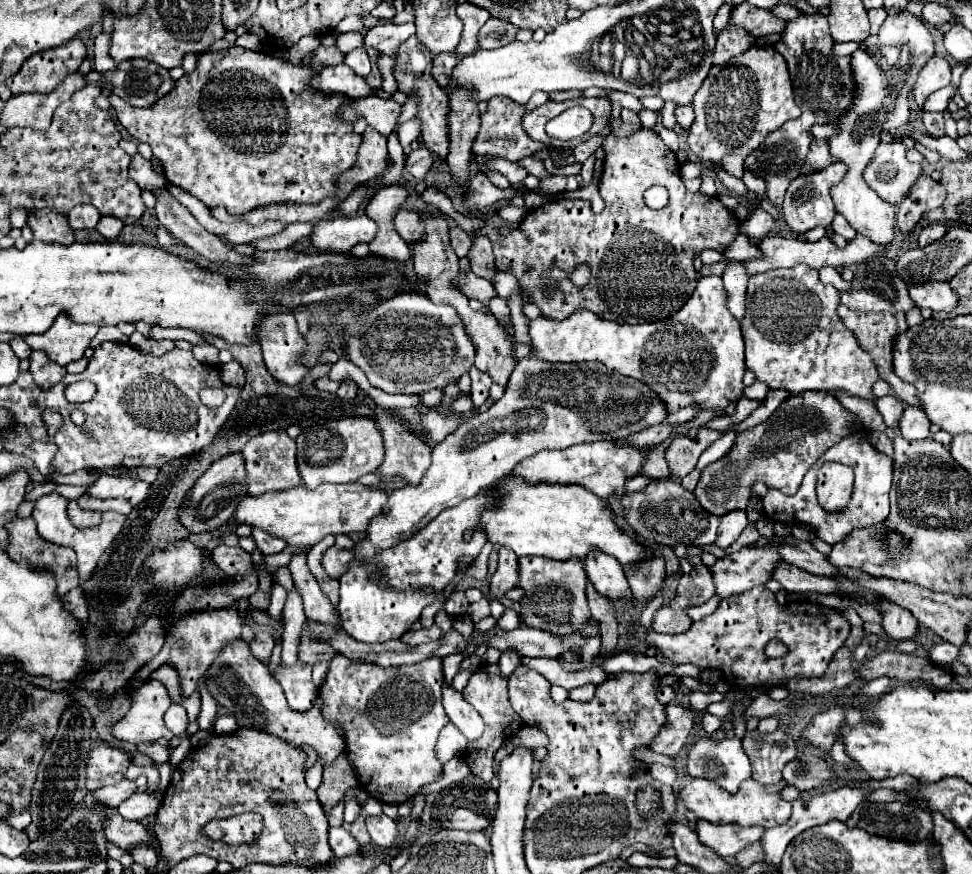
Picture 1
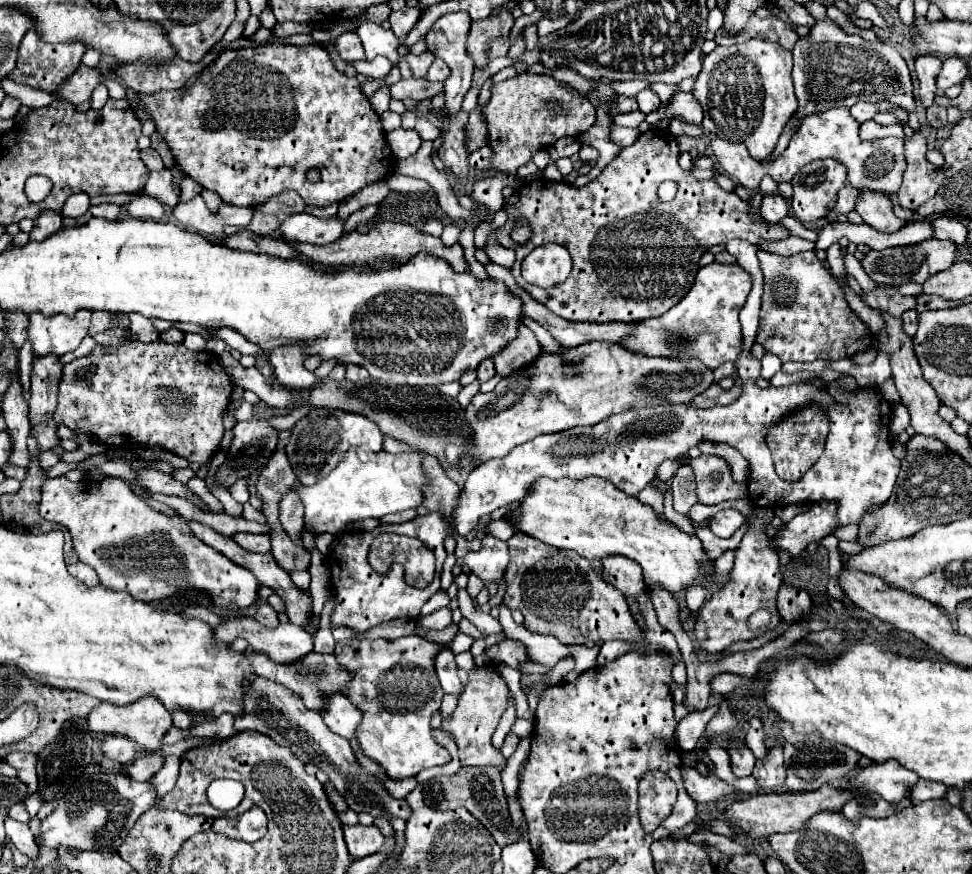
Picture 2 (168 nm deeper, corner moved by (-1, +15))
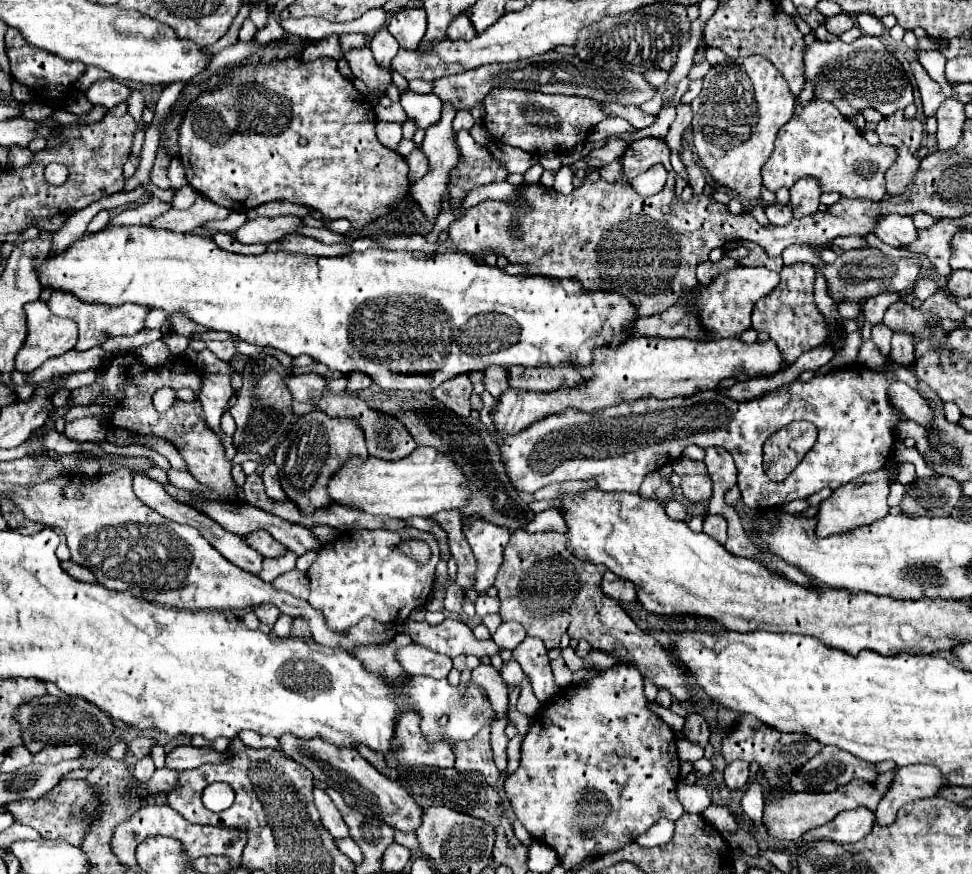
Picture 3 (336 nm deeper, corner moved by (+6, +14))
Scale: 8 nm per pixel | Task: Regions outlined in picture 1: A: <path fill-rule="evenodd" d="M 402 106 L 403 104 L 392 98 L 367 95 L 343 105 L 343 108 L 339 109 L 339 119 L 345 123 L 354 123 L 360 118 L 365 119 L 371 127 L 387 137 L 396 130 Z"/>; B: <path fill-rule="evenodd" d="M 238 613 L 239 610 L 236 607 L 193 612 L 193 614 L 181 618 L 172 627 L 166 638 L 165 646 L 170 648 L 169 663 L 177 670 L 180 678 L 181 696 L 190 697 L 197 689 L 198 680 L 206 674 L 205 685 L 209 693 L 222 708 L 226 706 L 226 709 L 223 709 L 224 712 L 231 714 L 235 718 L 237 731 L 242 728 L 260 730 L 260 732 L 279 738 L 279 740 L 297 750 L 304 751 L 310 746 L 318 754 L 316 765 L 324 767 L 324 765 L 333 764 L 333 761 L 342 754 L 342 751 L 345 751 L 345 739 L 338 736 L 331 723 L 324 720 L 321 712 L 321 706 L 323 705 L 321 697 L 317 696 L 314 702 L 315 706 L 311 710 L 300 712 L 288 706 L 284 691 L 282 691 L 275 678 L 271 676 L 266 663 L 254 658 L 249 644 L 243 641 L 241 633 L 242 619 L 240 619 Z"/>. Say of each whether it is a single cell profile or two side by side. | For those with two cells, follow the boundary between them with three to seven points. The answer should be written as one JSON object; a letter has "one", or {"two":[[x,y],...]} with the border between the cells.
{"A":"one","B":{"two":[[241,639],[230,641],[217,654],[205,673]]}}

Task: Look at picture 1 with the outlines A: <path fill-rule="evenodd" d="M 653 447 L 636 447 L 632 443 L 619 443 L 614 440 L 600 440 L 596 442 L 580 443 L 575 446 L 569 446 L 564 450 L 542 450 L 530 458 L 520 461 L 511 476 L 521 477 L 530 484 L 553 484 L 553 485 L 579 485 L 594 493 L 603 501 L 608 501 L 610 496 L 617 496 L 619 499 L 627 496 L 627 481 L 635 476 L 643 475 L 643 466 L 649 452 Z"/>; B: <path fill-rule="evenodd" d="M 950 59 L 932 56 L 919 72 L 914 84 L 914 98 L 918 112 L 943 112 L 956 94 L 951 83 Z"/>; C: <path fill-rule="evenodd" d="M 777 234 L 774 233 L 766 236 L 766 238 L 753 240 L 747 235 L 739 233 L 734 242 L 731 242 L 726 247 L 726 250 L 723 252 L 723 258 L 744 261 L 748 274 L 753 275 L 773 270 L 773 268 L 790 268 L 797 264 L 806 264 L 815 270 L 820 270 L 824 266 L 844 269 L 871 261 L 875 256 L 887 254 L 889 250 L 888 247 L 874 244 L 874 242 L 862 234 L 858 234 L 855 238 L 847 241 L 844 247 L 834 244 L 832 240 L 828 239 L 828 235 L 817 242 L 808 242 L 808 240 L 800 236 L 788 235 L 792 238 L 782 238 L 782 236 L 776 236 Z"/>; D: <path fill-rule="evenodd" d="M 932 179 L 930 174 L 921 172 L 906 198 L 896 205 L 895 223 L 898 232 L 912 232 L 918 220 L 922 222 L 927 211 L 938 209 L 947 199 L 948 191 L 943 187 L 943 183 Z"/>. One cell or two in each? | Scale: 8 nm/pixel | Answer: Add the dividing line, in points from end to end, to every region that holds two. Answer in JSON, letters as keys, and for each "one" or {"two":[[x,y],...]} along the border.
{"A":"one","B":{"two":[[950,84],[931,93],[923,102],[923,110]]},"C":{"two":[[757,240],[757,246],[761,251],[761,255],[744,262]]},"D":"one"}

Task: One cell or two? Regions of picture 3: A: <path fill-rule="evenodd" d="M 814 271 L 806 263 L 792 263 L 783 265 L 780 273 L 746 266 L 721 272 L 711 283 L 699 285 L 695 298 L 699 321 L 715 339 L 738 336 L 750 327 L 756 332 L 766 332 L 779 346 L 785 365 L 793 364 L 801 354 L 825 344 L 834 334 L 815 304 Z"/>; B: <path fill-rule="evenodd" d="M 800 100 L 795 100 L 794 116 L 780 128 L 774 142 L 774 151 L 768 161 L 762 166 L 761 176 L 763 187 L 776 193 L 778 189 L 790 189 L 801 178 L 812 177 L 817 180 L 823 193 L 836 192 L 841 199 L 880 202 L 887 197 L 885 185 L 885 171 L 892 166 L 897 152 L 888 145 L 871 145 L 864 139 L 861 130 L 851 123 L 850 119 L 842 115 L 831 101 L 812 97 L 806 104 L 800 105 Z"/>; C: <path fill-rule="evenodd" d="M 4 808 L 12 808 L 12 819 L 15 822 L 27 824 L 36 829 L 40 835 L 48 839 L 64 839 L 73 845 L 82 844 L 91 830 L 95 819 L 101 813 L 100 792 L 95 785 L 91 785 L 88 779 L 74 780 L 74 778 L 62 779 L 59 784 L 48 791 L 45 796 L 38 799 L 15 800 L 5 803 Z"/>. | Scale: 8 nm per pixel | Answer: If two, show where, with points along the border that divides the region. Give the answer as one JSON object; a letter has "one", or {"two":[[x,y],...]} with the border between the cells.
{"A":{"two":[[779,273],[780,279],[775,288],[752,307],[751,326]]},"B":"one","C":"one"}

